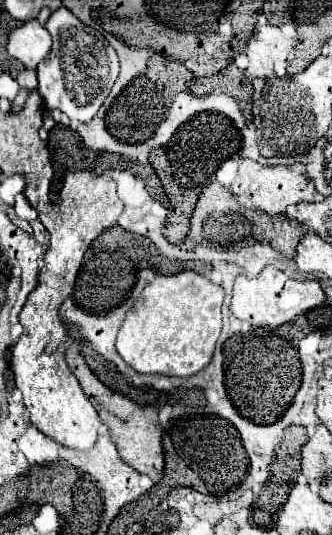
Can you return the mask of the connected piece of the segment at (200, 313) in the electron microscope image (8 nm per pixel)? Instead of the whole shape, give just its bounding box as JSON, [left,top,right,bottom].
[115,272,225,374]

